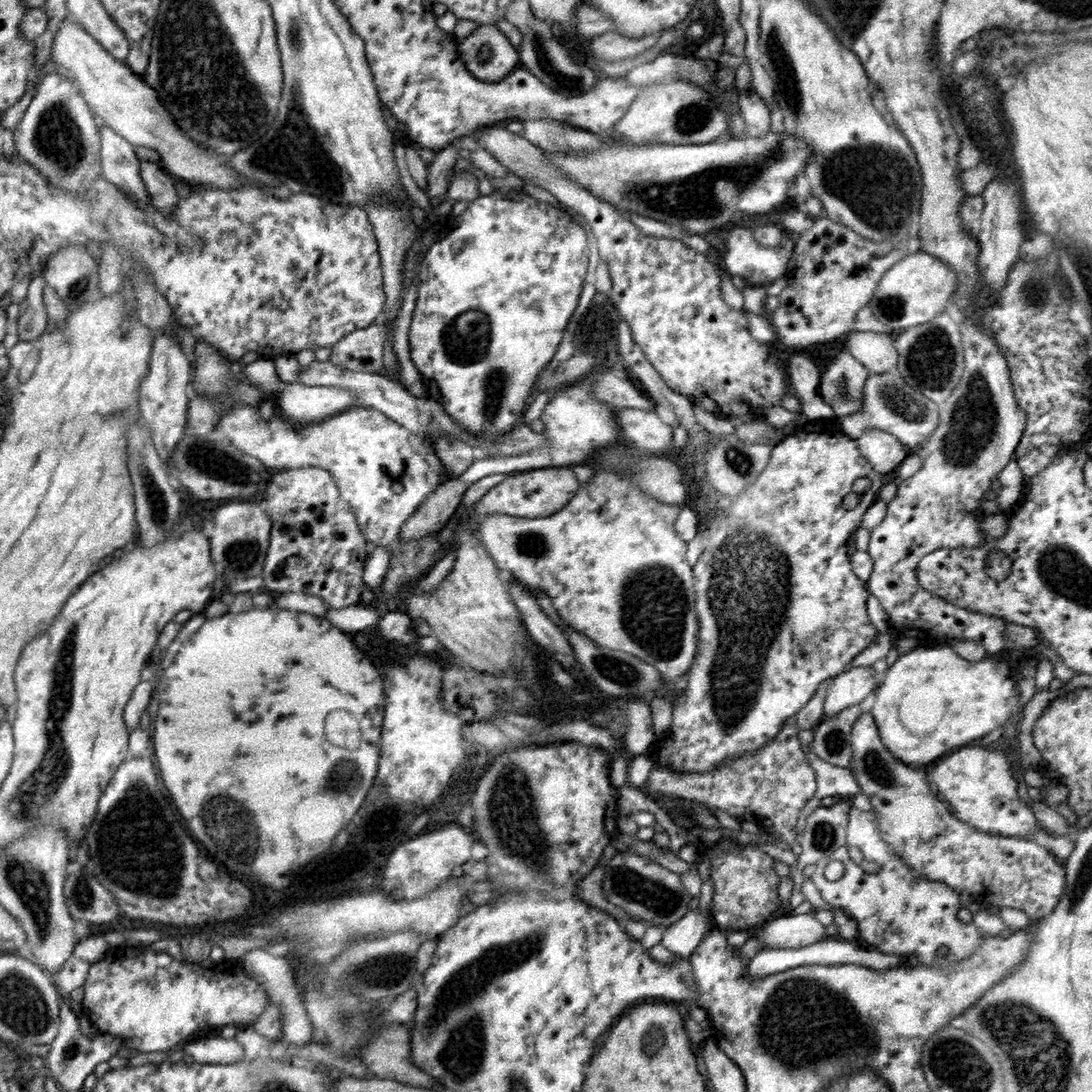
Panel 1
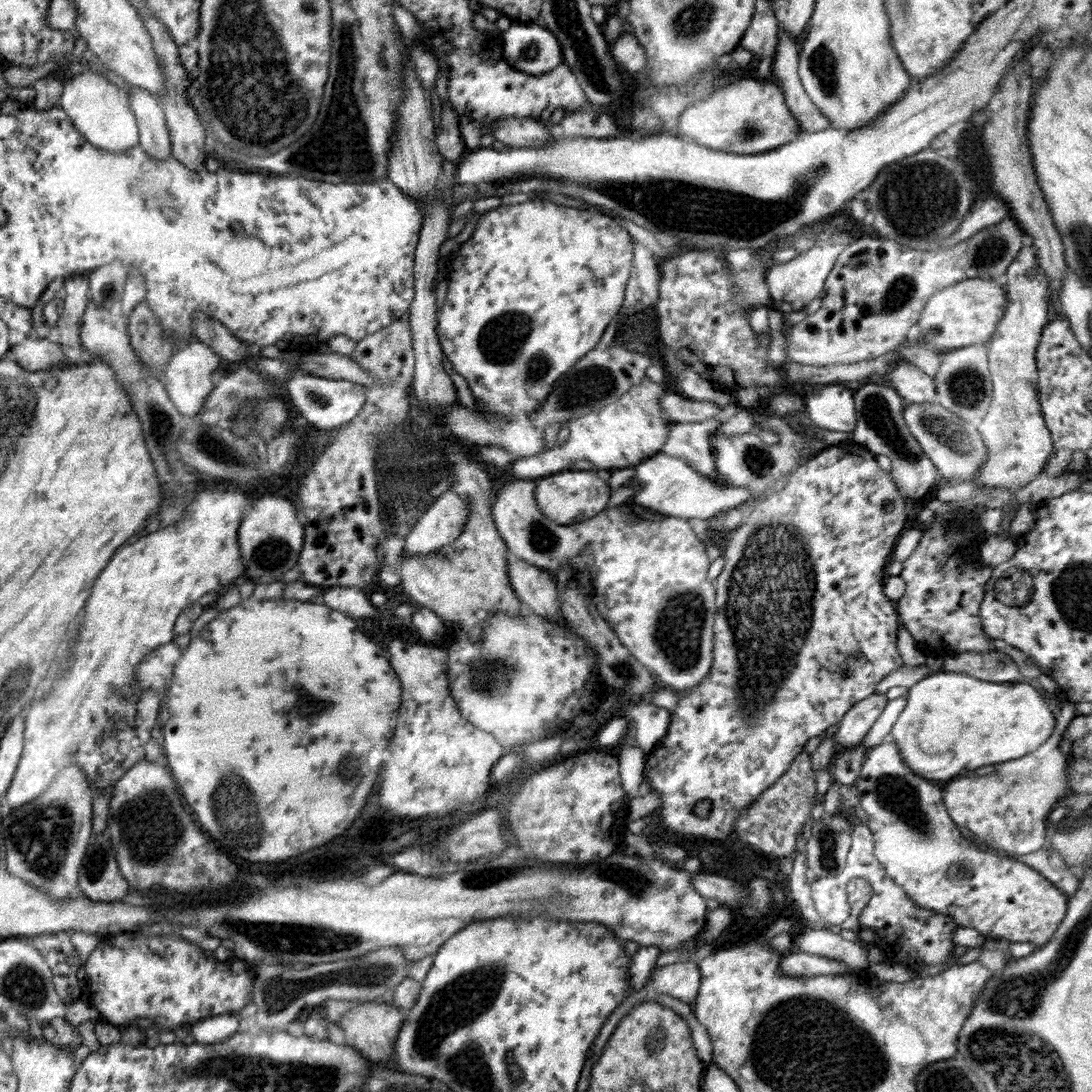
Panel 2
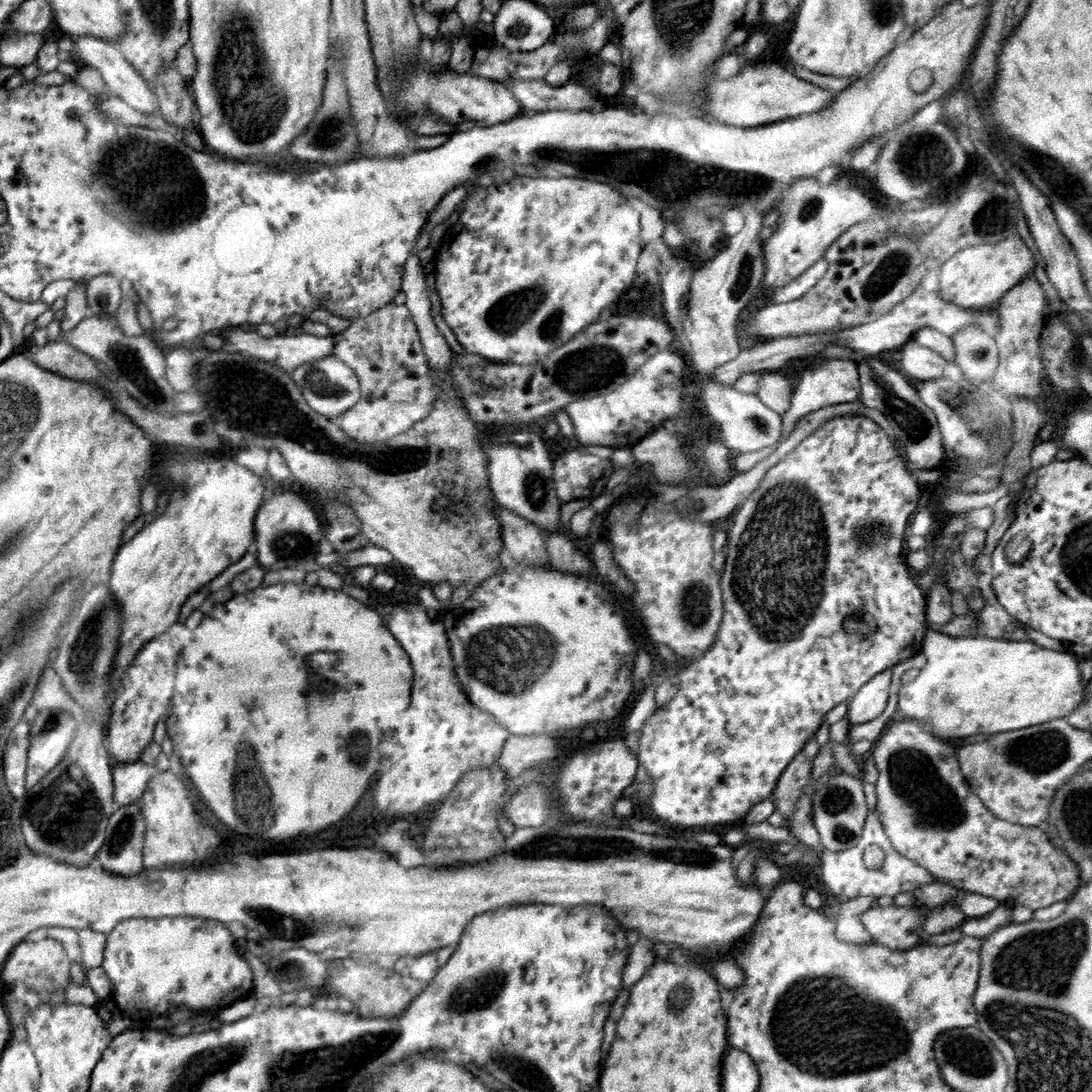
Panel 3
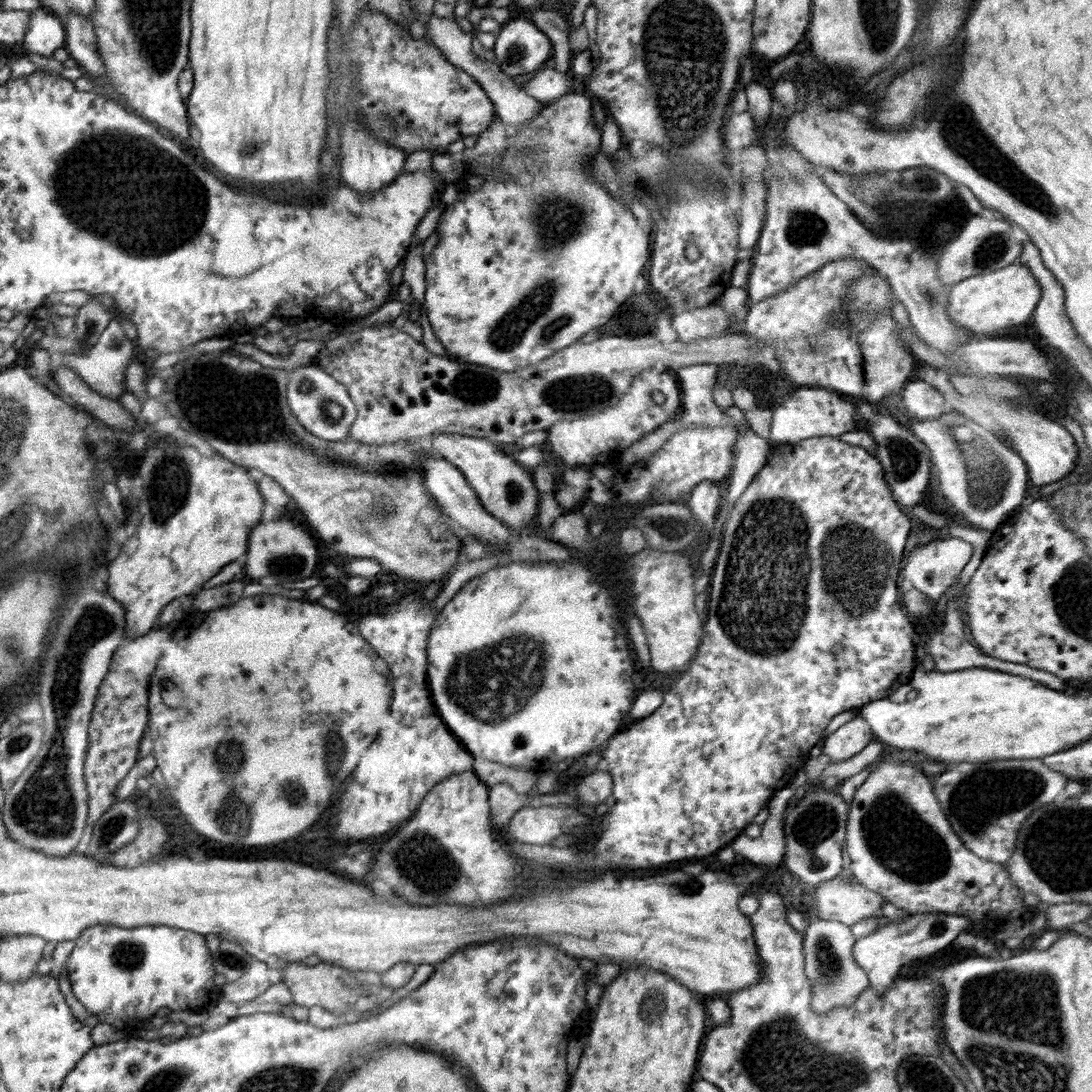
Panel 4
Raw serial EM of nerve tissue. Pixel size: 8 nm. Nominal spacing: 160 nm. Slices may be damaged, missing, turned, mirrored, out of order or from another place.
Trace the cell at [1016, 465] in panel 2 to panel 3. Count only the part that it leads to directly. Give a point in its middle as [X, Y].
[1022, 312]

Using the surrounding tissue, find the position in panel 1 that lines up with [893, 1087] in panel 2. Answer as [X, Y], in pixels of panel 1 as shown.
[891, 1064]

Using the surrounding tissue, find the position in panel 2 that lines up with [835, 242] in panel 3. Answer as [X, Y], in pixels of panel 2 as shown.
[832, 271]

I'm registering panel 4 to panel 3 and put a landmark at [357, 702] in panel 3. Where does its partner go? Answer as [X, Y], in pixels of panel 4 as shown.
[341, 718]

